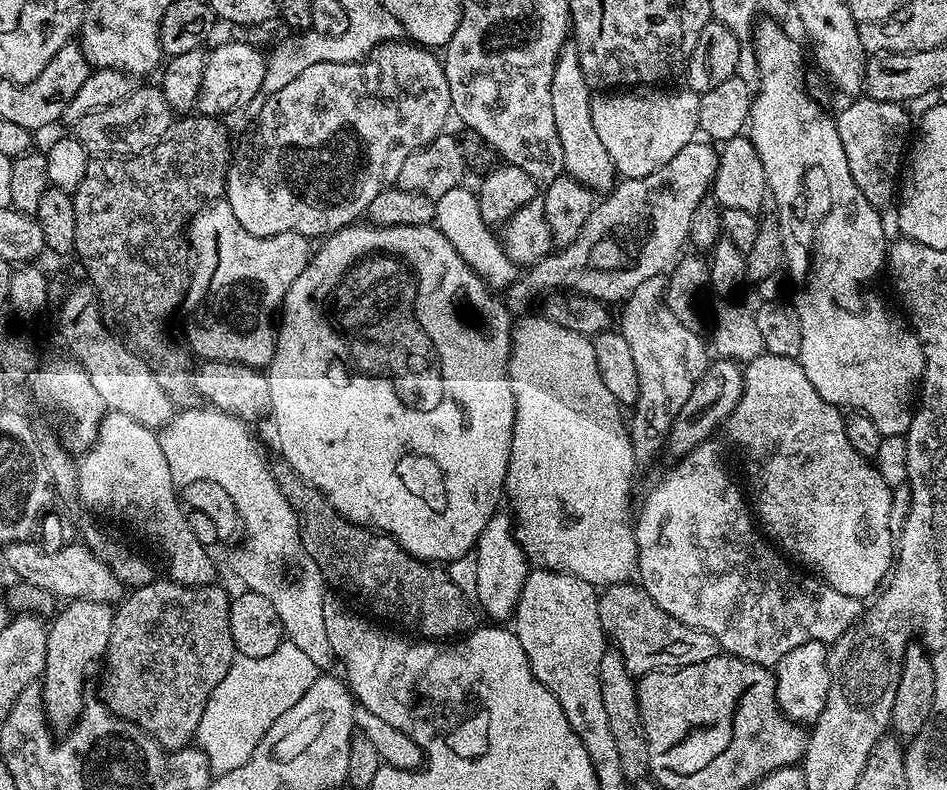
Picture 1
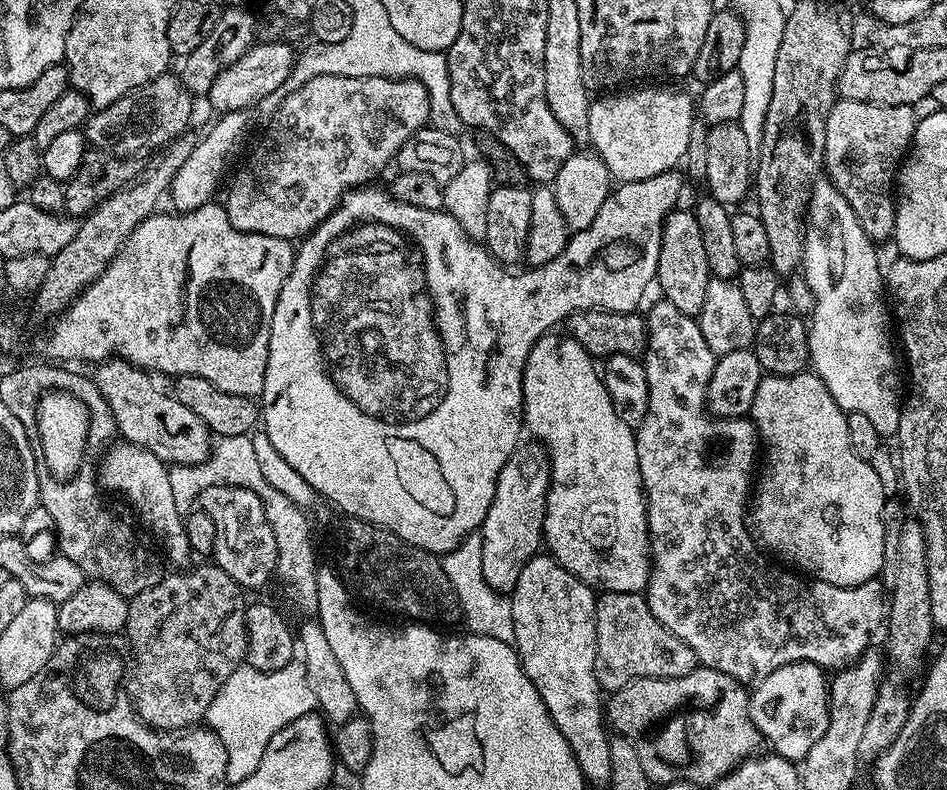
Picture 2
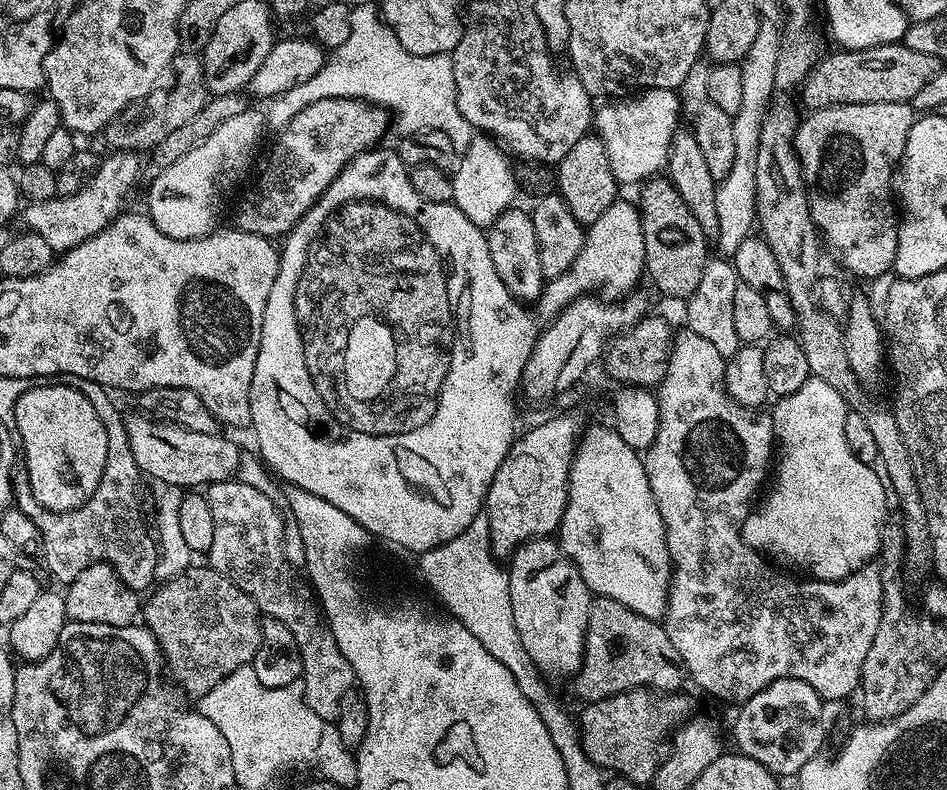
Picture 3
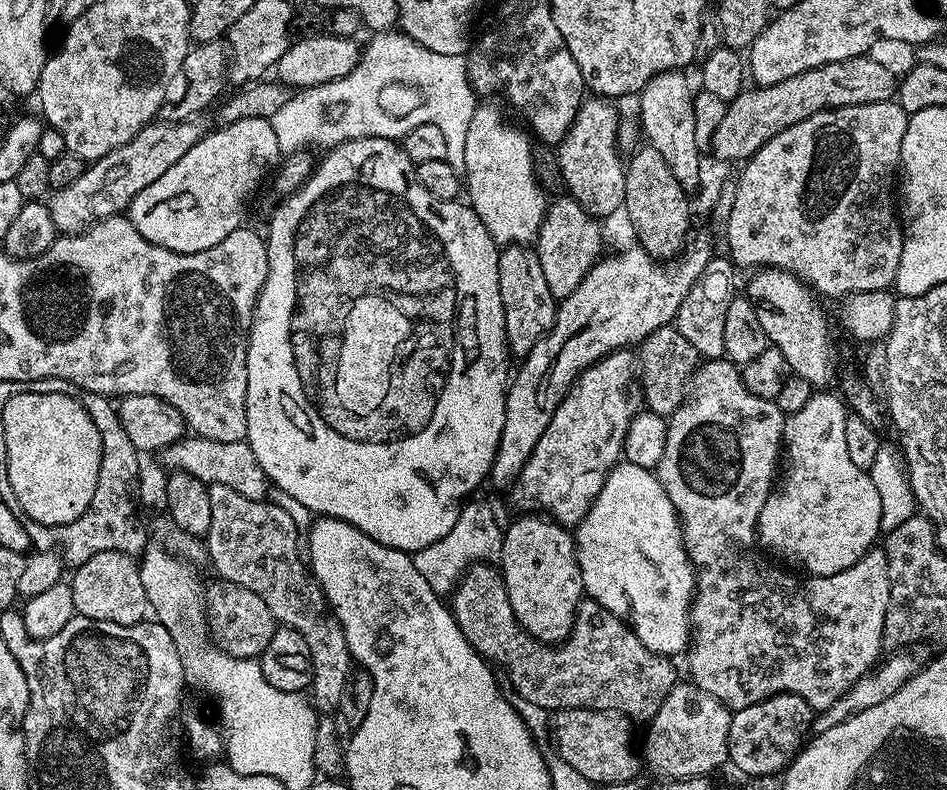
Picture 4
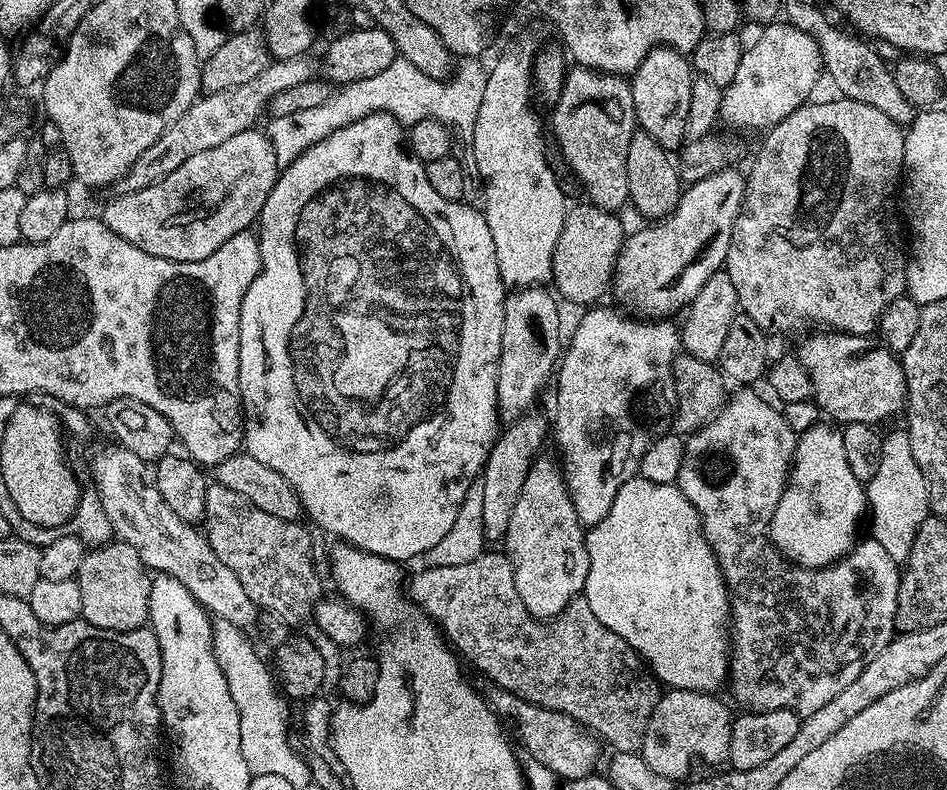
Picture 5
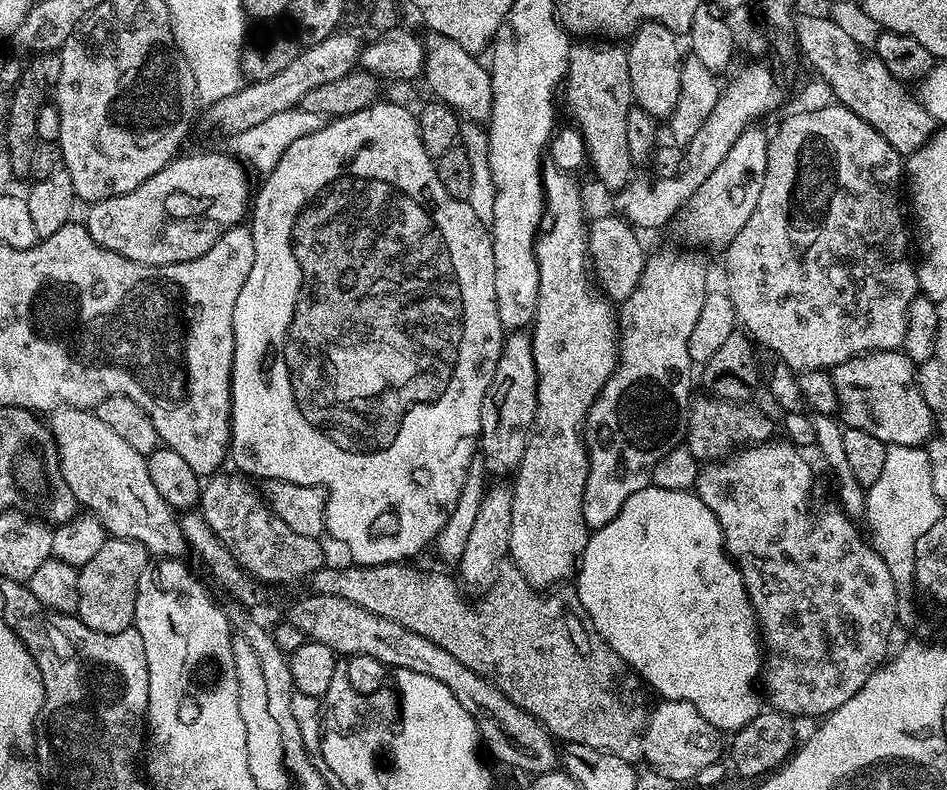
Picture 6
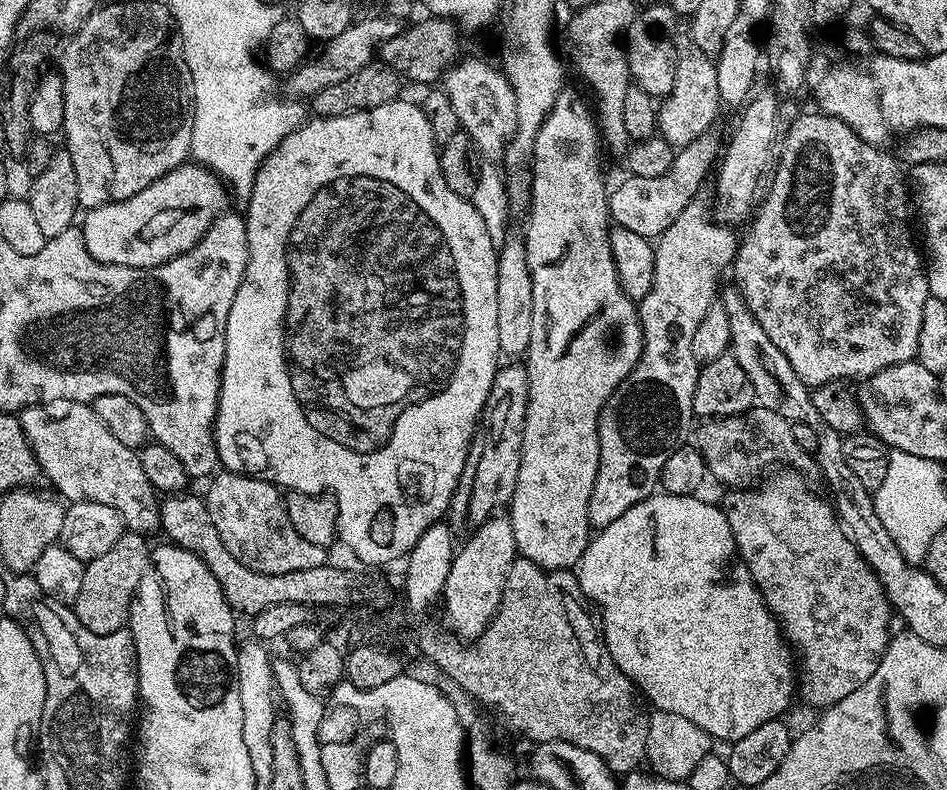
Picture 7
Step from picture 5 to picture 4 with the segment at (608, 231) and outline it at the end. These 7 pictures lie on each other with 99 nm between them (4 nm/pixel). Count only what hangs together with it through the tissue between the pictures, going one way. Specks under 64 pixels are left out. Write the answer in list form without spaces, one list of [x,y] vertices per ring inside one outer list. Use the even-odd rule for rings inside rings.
[[[561,194],[551,203],[543,209],[544,216],[542,212],[542,219],[534,234],[534,247],[538,254],[538,262],[542,262],[546,286],[550,286],[550,294],[554,294],[554,298],[559,302],[574,294],[582,278],[586,278],[588,271],[601,259],[600,247],[604,244],[604,236],[600,233],[601,221],[582,210],[580,203],[571,196]]]

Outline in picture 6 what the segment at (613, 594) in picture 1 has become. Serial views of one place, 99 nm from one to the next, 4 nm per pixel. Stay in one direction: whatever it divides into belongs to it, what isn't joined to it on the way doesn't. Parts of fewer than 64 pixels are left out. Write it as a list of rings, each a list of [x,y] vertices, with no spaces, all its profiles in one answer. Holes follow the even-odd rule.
[[[505,558],[500,561],[495,573],[496,581],[494,576],[487,585],[488,593],[471,604],[460,593],[455,575],[452,577],[444,572],[408,568],[412,566],[404,562],[351,567],[341,572],[331,566],[321,568],[310,577],[311,591],[341,596],[346,598],[346,602],[362,605],[370,610],[370,614],[382,614],[382,618],[397,620],[406,626],[406,630],[414,630],[414,634],[430,638],[430,642],[454,654],[462,666],[496,684],[502,694],[510,698],[510,702],[534,714],[534,718],[542,721],[557,741],[590,746],[629,762],[641,759],[650,711],[650,703],[644,697],[646,685],[636,671],[596,633],[596,627],[590,622],[575,587],[560,586],[541,594],[526,582],[518,566]]]

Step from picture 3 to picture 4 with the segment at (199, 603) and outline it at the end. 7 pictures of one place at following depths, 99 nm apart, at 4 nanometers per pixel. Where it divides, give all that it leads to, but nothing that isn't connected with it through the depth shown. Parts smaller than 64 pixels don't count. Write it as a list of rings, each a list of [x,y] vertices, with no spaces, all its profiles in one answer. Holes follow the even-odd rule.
[[[220,580],[216,584],[207,585],[206,603],[208,606],[208,621],[215,639],[219,641],[225,652],[234,658],[254,660],[260,657],[262,650],[274,638],[278,622],[274,614],[270,614],[270,606],[254,594],[254,590],[246,590],[229,580]]]

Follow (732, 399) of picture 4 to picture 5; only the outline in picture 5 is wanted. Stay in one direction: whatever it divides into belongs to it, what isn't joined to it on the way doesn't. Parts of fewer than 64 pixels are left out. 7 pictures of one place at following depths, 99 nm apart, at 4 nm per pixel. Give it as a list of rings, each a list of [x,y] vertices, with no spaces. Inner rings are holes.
[[[744,386],[736,393],[729,395],[714,419],[703,424],[697,432],[691,433],[684,440],[684,453],[682,454],[682,466],[678,470],[676,487],[682,490],[682,494],[694,506],[694,510],[700,515],[700,521],[704,527],[704,537],[712,552],[716,555],[718,566],[724,575],[724,584],[728,587],[728,606],[730,609],[730,659],[728,662],[727,683],[732,684],[732,696],[741,704],[741,709],[750,712],[769,712],[770,710],[790,710],[803,718],[814,714],[826,702],[830,702],[837,694],[842,694],[862,670],[897,635],[896,607],[898,606],[898,586],[900,585],[901,565],[878,542],[871,538],[861,539],[852,545],[846,556],[837,560],[834,564],[827,564],[825,568],[802,568],[787,560],[772,547],[768,539],[768,523],[774,514],[774,506],[778,506],[778,498],[782,498],[782,490],[788,481],[788,473],[792,470],[792,458],[796,454],[797,433],[786,422],[783,411],[775,403],[767,404],[758,393],[752,392],[751,387]]]

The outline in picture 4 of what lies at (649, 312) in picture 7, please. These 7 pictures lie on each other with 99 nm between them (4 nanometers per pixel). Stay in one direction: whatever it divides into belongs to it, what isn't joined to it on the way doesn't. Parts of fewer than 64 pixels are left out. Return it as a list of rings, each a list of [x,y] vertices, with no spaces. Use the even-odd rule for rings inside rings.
[[[631,351],[612,352],[589,366],[554,410],[546,434],[538,438],[534,454],[512,483],[512,504],[520,508],[516,510],[524,514],[541,512],[565,528],[575,529],[598,498],[612,467],[621,463],[628,427],[643,404],[638,360]]]

